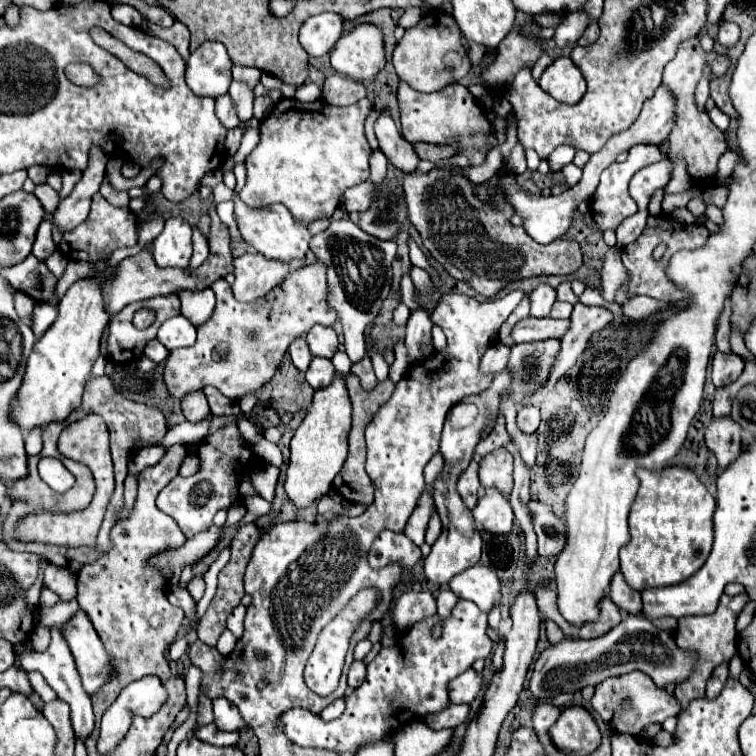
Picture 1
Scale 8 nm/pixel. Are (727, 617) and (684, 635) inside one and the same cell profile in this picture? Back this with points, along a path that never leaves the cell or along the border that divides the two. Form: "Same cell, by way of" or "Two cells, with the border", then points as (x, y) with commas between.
Same cell, by way of (697, 635), (691, 639)

